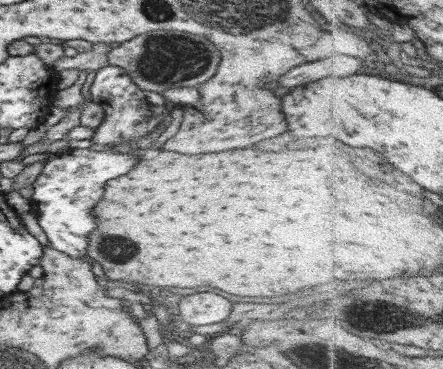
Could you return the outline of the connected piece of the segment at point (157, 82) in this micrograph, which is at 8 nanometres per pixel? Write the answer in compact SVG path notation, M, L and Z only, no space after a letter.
M147 31L124 41L106 53L108 65L121 67L132 83L142 90L160 93L164 90L194 88L214 75L220 61L219 52L209 39L183 31Z

